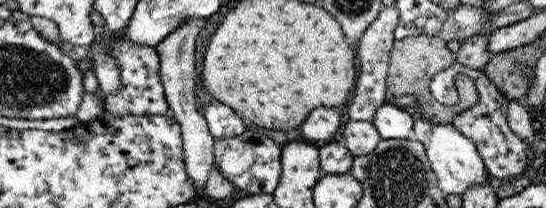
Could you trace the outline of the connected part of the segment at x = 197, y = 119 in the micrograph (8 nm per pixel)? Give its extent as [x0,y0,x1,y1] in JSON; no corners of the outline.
[155,16,214,192]

